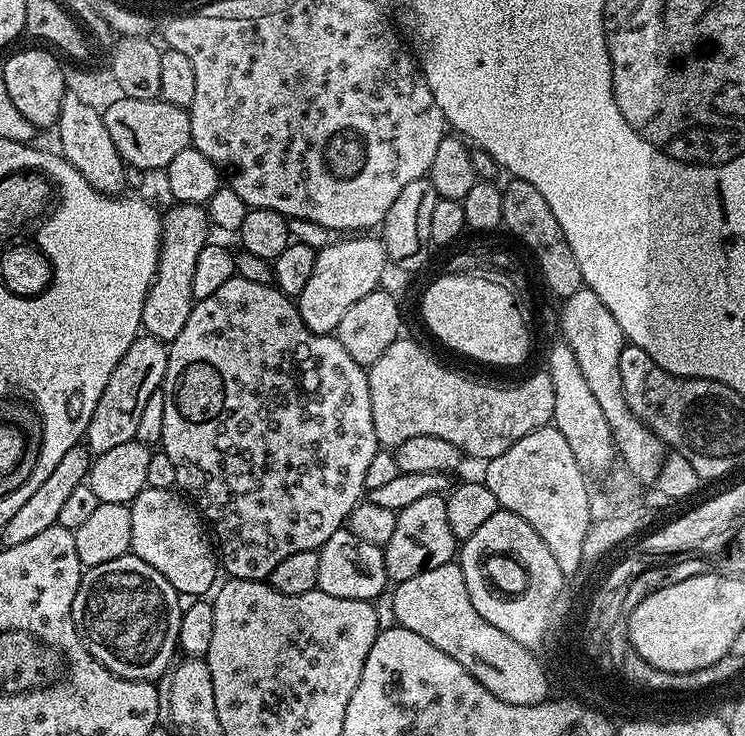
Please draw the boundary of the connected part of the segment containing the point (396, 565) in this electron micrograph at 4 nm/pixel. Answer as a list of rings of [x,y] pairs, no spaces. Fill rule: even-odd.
[[[439,495],[418,498],[418,502],[410,502],[410,506],[400,509],[396,513],[394,534],[383,550],[386,574],[393,585],[406,582],[406,578],[415,578],[426,570],[434,570],[434,566],[453,563],[458,552],[458,541],[446,519],[445,497]]]

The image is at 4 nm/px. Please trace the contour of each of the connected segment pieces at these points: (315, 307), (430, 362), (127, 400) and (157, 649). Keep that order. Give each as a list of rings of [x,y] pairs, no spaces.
[[[360,234],[355,238],[336,238],[336,241],[334,241],[333,244],[326,245],[324,249],[321,247],[319,251],[317,251],[316,261],[314,262],[314,270],[310,274],[310,282],[306,282],[306,290],[302,290],[302,294],[298,298],[298,307],[300,309],[300,317],[302,318],[302,322],[306,322],[306,326],[312,332],[317,332],[323,336],[335,333],[338,322],[342,322],[342,314],[346,314],[346,310],[350,310],[350,306],[354,306],[354,302],[359,302],[361,298],[366,298],[366,294],[377,291],[377,289],[381,287],[380,279],[384,276],[384,267],[389,267],[390,261],[388,255],[384,252],[383,243],[376,238],[371,240],[368,236],[371,235]]]
[[[407,338],[395,340],[386,354],[382,354],[382,358],[378,358],[378,362],[367,369],[370,414],[374,418],[376,443],[385,449],[395,450],[399,444],[406,442],[406,438],[429,436],[452,442],[465,457],[473,456],[479,462],[498,458],[498,454],[510,450],[510,446],[514,446],[518,438],[526,438],[526,434],[552,424],[554,382],[551,371],[543,371],[536,372],[517,384],[508,384],[505,388],[500,384],[479,384],[478,381],[439,364],[422,345]]]
[[[141,334],[122,354],[118,366],[114,366],[114,374],[110,374],[110,382],[106,382],[106,390],[102,390],[102,398],[98,398],[98,406],[94,406],[94,414],[88,423],[86,447],[89,453],[99,454],[114,446],[122,446],[122,442],[136,439],[138,418],[142,418],[142,410],[150,398],[150,394],[161,391],[168,348],[165,341],[156,340],[147,334]]]
[[[129,554],[114,558],[114,562],[102,562],[102,566],[83,569],[80,585],[74,594],[72,621],[82,646],[86,646],[88,653],[102,662],[106,670],[127,680],[156,682],[160,675],[163,677],[169,671],[173,663],[172,655],[177,655],[181,611],[182,597],[174,590],[174,586],[170,586],[170,582],[166,582],[166,578],[162,578],[154,566]]]

